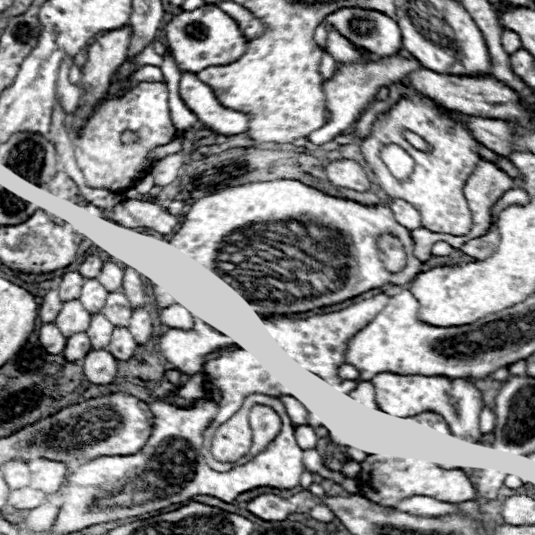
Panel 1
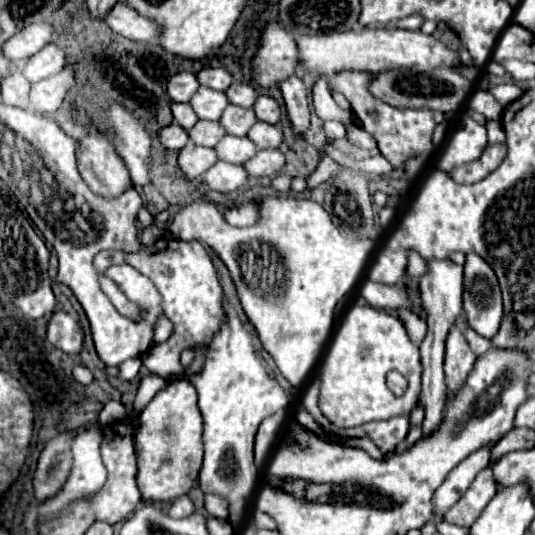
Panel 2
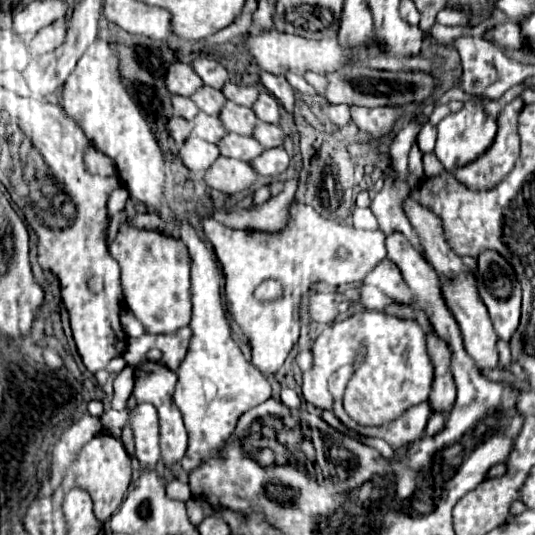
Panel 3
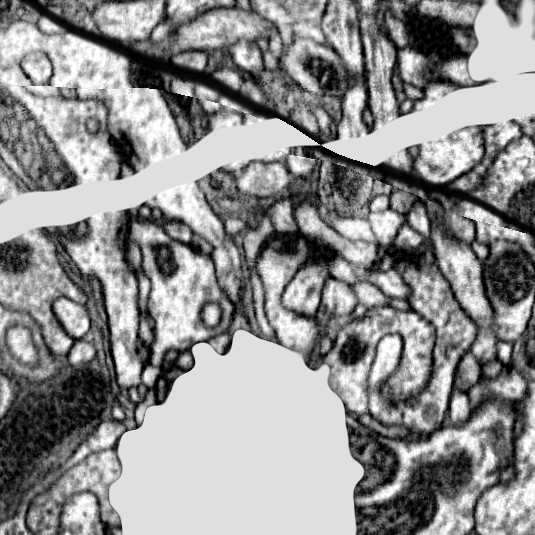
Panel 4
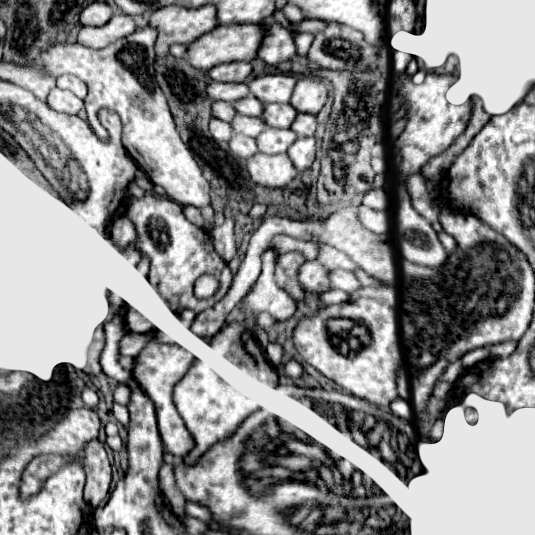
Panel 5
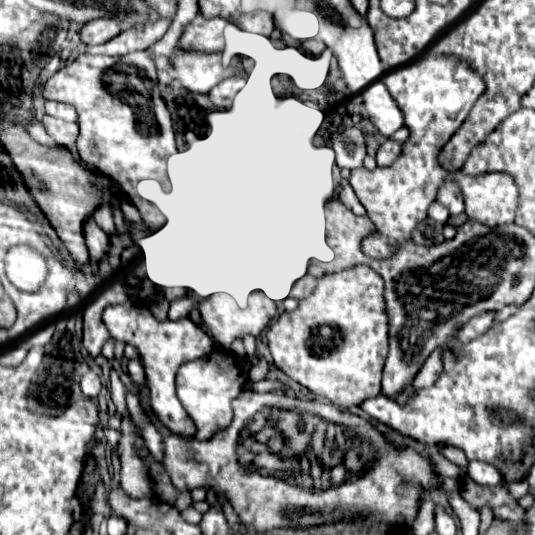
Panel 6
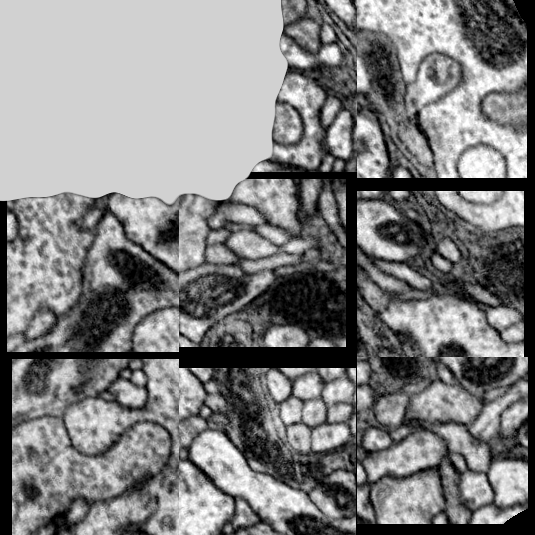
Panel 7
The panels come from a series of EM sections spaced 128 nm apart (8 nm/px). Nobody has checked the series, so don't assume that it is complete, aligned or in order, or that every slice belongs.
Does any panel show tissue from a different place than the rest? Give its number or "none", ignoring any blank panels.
none

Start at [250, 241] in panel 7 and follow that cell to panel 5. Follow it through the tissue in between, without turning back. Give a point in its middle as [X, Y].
[315, 277]

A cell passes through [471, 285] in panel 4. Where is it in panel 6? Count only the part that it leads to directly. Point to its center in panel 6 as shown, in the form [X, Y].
[428, 234]

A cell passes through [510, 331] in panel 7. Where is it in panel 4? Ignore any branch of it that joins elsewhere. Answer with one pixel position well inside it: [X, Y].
[40, 71]

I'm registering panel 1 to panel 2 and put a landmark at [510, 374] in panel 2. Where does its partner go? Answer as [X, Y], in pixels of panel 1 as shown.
[440, 35]

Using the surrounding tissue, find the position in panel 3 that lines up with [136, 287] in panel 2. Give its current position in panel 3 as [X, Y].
[114, 282]

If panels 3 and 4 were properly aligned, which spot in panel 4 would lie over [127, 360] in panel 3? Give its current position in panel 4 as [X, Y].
[155, 371]

